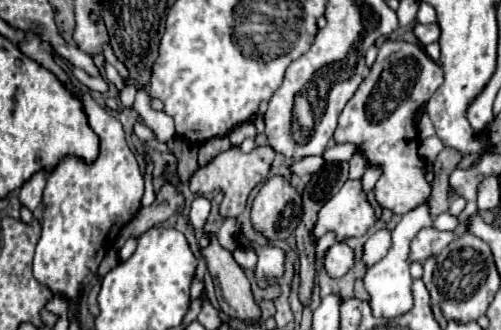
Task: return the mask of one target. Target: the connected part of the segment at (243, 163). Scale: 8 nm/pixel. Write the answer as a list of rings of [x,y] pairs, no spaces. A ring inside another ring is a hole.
[[[270,146],[254,148],[250,154],[244,154],[240,148],[226,150],[226,152],[218,154],[210,164],[206,164],[194,172],[194,176],[190,178],[190,190],[192,192],[222,190],[224,200],[220,204],[220,216],[222,218],[238,218],[246,208],[246,200],[248,200],[248,194],[252,192],[252,188],[262,184],[268,178],[268,170],[270,170],[274,156],[276,156],[276,152]]]

